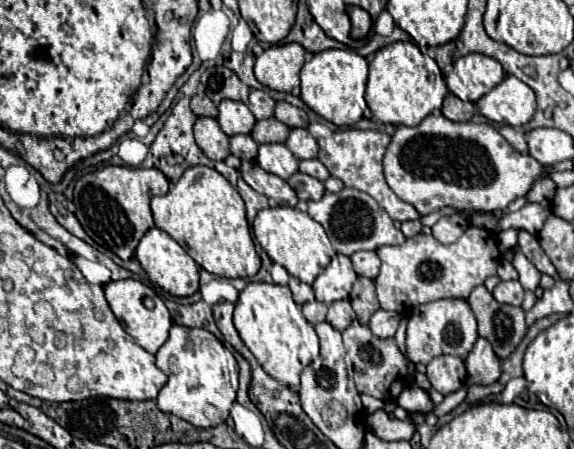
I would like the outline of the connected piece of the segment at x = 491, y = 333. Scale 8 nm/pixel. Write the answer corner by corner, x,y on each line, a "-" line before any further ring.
476,286
468,304
478,320
478,334
492,344
498,358
508,358
526,334
524,310
496,302
486,286

